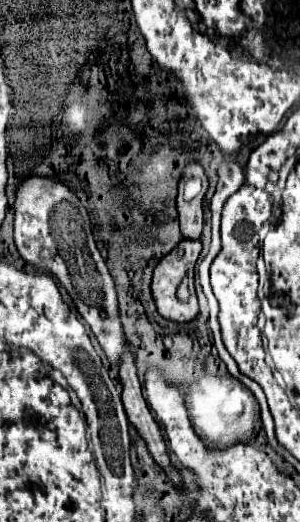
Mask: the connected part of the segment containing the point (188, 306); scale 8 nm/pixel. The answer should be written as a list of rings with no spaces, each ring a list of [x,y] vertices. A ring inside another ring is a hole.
[[[183,239],[167,257],[163,257],[163,261],[159,261],[159,265],[155,267],[155,273],[153,273],[153,299],[157,303],[157,309],[159,313],[165,317],[165,319],[171,319],[171,321],[179,321],[179,323],[185,323],[185,321],[191,321],[199,307],[197,307],[197,297],[195,297],[195,289],[193,289],[193,271],[195,271],[195,263],[197,263],[197,257],[203,249],[203,243],[201,239]],[[187,279],[187,285],[189,285],[189,301],[181,301],[177,297],[177,289],[179,285]]]

